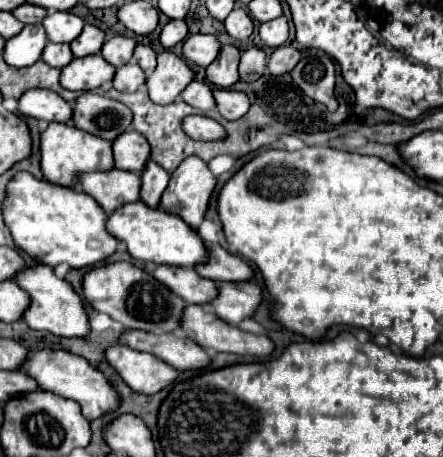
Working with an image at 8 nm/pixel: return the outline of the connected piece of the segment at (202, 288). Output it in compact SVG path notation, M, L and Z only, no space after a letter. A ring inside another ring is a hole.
M158 266L152 276L174 290L180 298L184 298L188 304L206 306L218 296L216 282L202 278L194 268L176 268L176 266Z

